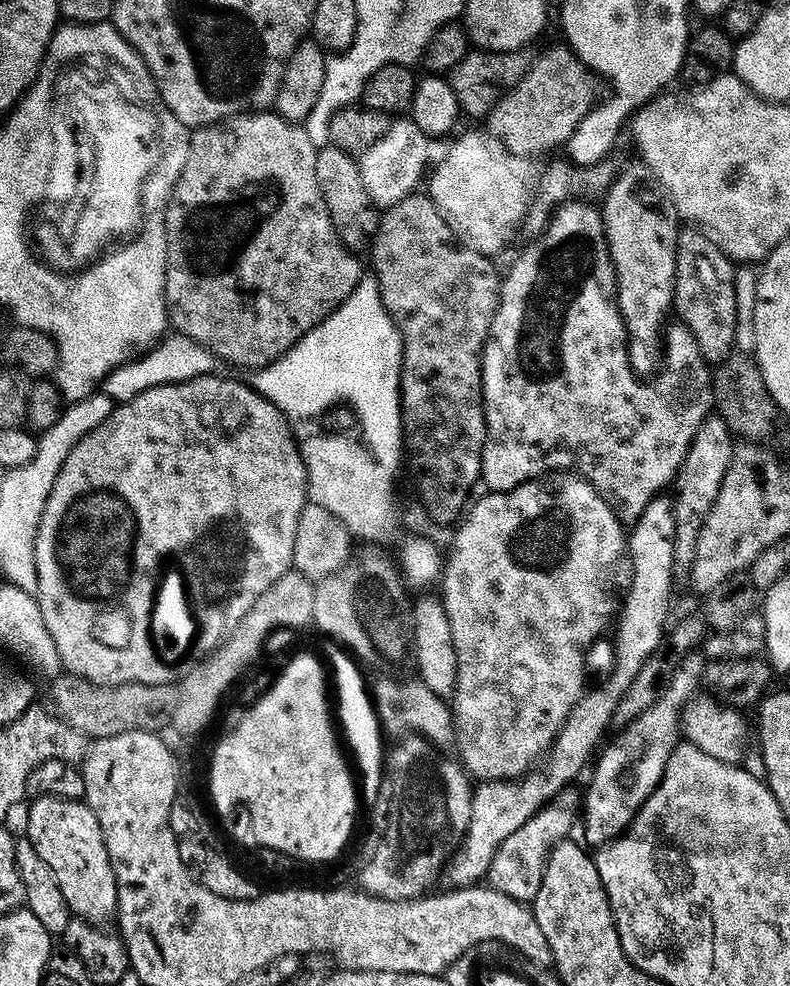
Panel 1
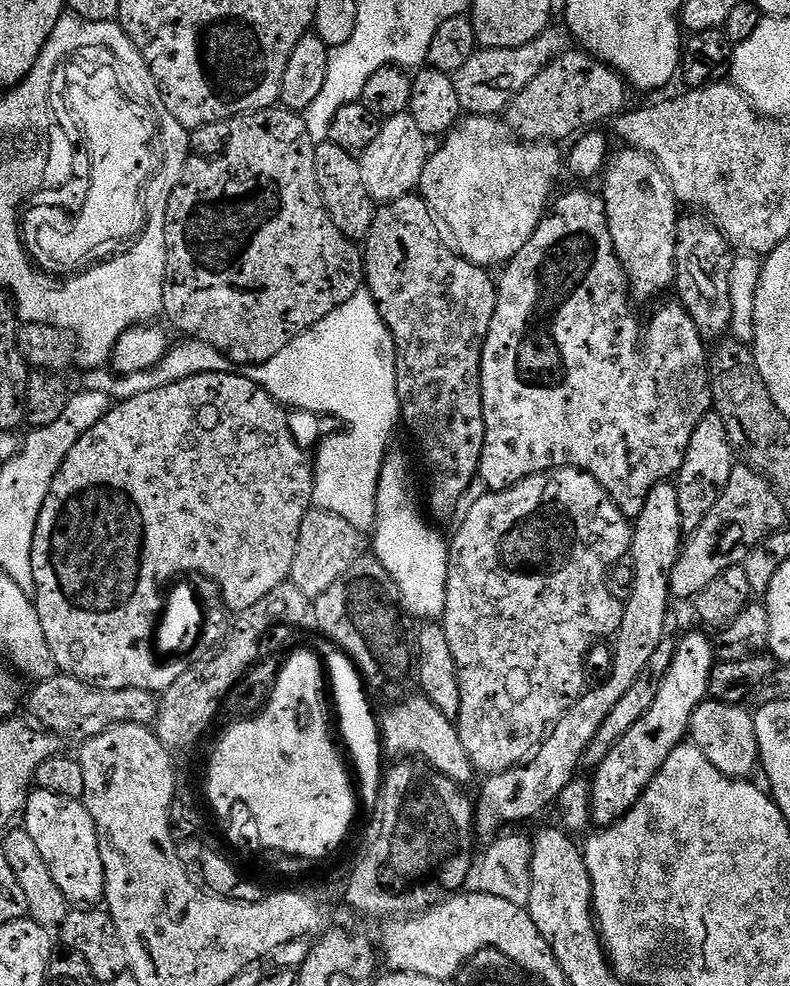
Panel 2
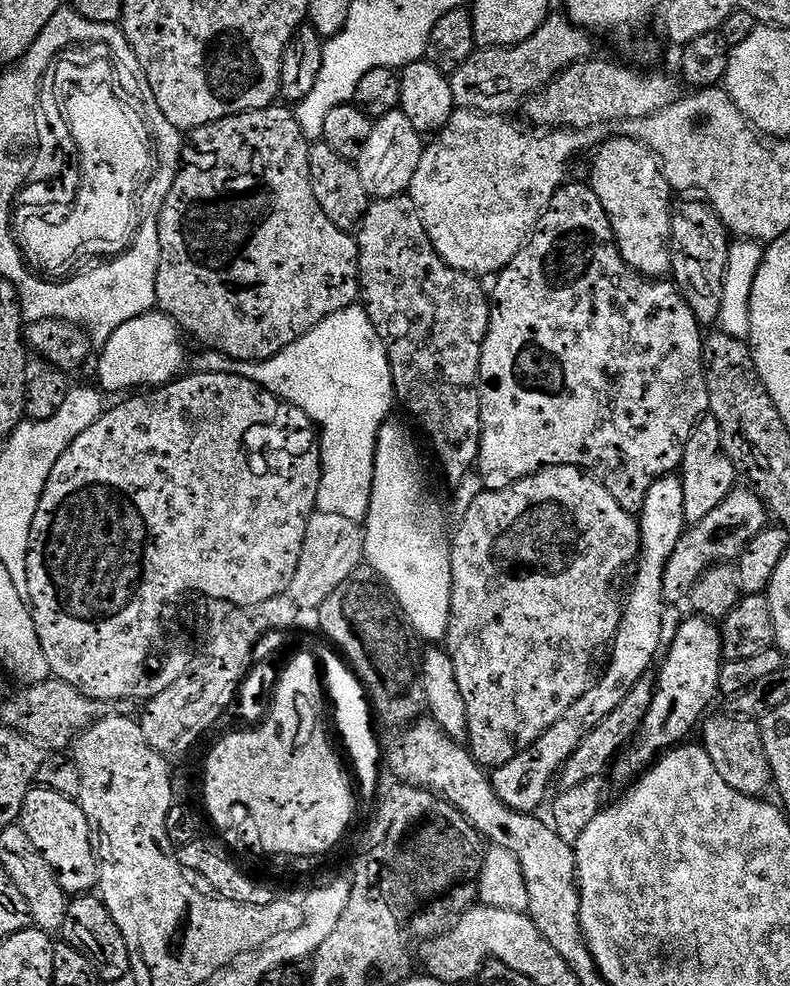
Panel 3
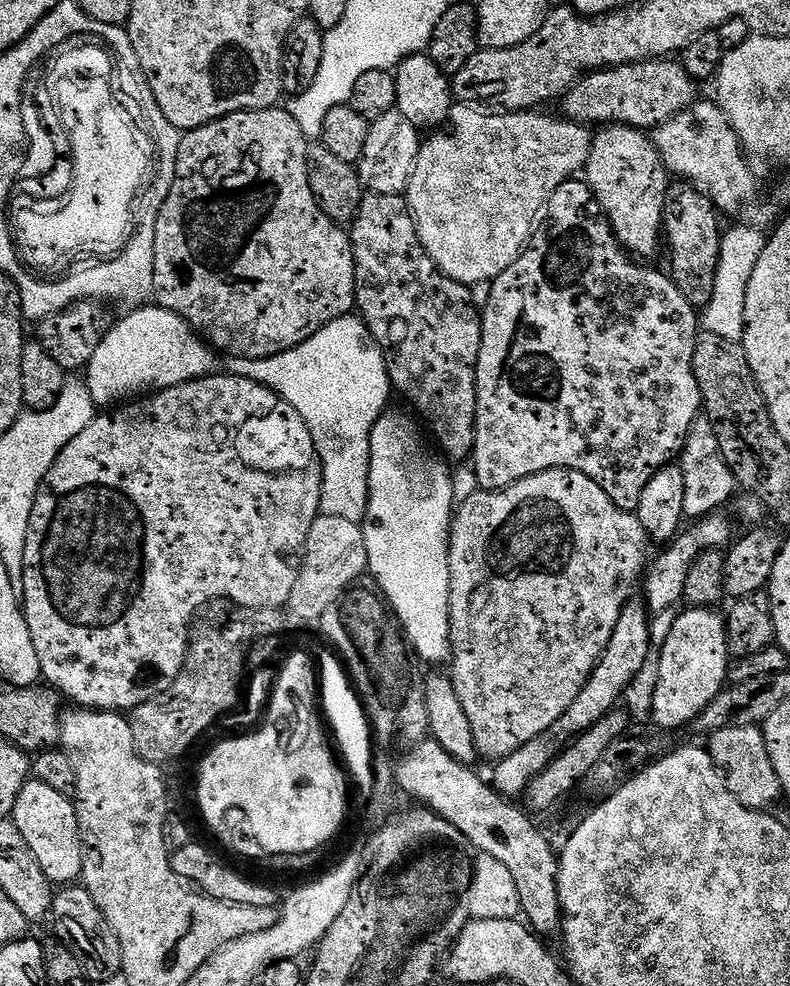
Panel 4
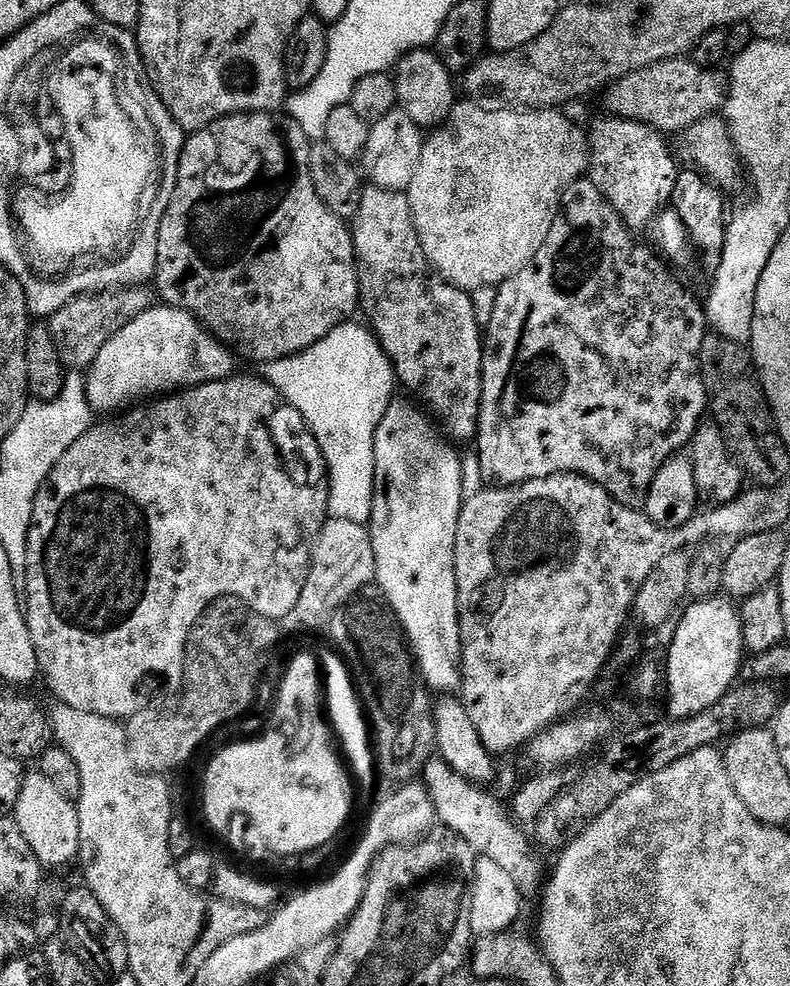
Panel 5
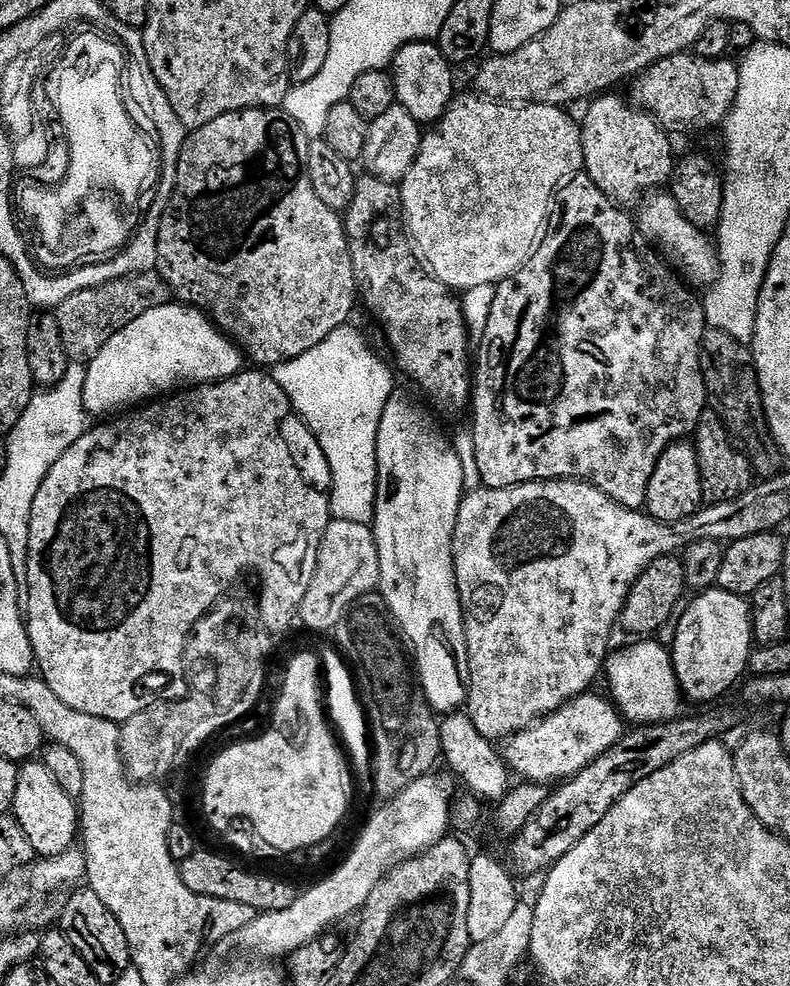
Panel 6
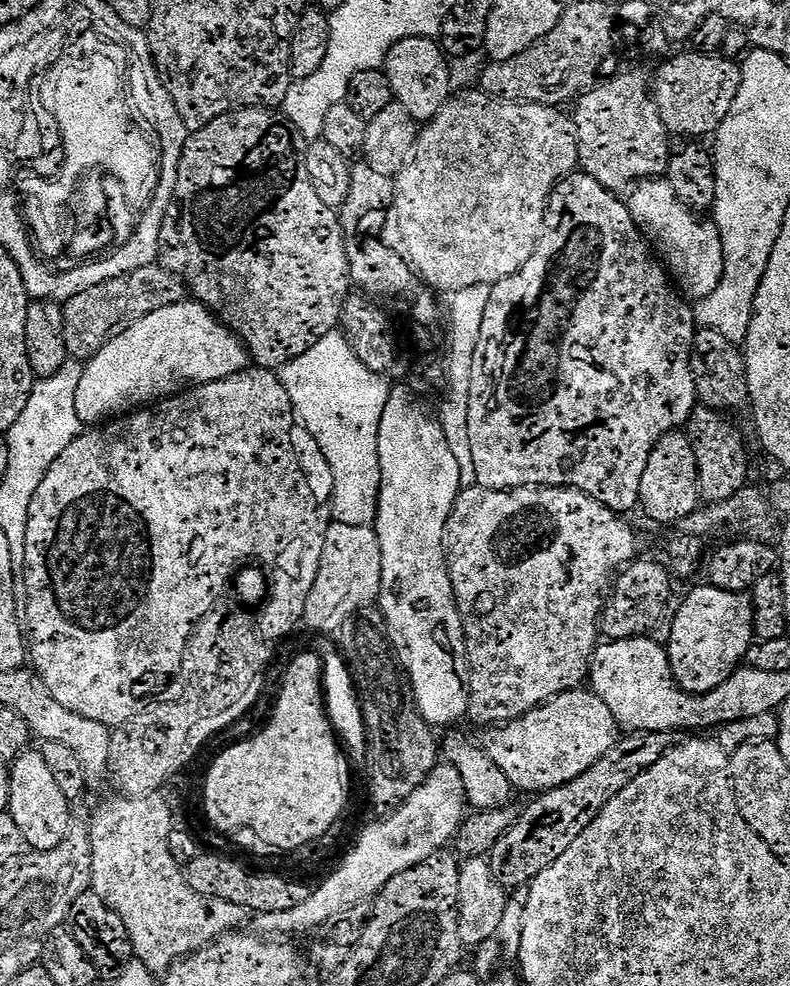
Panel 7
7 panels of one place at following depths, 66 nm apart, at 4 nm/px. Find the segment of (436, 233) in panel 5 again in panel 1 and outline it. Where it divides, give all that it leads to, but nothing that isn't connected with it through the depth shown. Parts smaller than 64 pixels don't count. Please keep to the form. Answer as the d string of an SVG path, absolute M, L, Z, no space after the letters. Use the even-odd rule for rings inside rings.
M483 131L457 135L451 141L453 144L441 158L440 165L431 169L426 192L450 230L470 250L496 258L511 242L516 227L525 223L538 180L535 175L532 177L527 159L515 156L491 131Z

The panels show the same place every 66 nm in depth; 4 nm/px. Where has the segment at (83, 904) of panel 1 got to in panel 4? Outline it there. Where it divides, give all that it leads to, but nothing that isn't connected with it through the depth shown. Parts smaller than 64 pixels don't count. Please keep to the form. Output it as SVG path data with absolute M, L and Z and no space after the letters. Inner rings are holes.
M29 779L16 799L16 809L12 812L11 819L16 822L22 837L26 838L30 850L42 866L46 878L51 880L53 885L68 886L81 879L86 840L82 835L77 805L69 797L46 786L46 782Z

